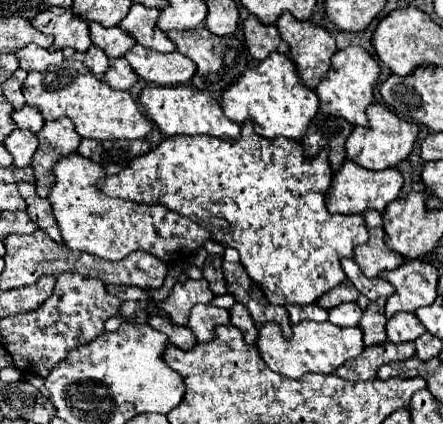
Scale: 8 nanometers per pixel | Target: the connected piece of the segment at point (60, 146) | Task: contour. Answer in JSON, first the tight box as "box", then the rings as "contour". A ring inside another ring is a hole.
{"box":[31,119,81,197],"contour":[[[69,119],[59,121],[45,121],[43,129],[37,133],[39,147],[33,155],[31,167],[35,171],[35,189],[39,197],[47,197],[53,185],[51,167],[65,155],[77,151],[81,137],[77,137],[75,125]]]}

